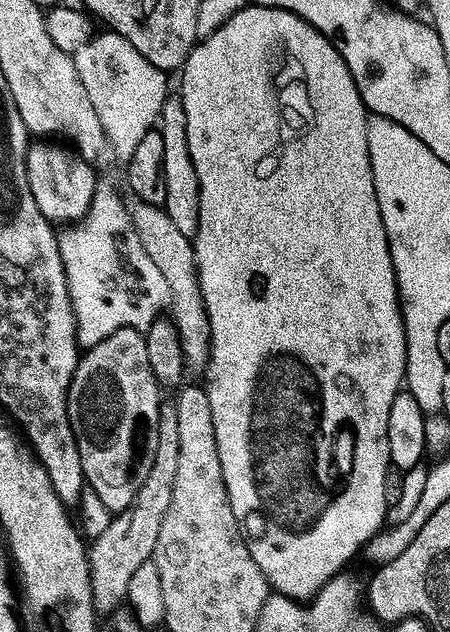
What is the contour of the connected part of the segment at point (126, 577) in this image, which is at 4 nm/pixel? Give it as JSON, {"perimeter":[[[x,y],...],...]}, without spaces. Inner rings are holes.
{"perimeter":[[[164,401],[158,417],[158,446],[154,449],[154,461],[150,473],[140,482],[134,493],[134,501],[124,511],[117,511],[109,528],[100,533],[89,546],[89,571],[91,573],[91,599],[99,614],[108,615],[126,600],[130,580],[135,570],[149,562],[155,554],[158,532],[166,509],[170,509],[170,497],[174,494],[174,477],[178,474],[178,413],[175,402]]]}

